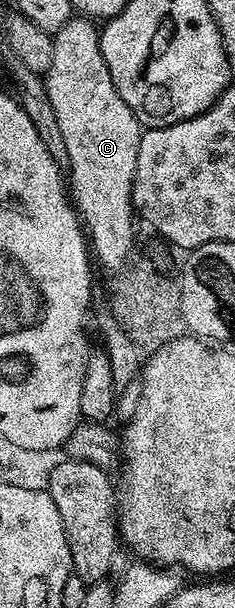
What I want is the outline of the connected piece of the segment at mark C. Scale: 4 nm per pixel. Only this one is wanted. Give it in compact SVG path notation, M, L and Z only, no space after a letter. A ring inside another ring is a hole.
M71 16L64 28L60 28L52 37L52 62L44 71L44 81L48 100L52 102L52 109L56 114L57 123L60 124L61 135L64 136L71 161L68 194L84 223L93 253L94 250L98 253L98 258L107 266L107 271L115 271L128 261L131 257L130 249L134 246L134 173L144 127L136 120L132 108L128 108L128 104L120 100L120 92L116 92L112 84L112 76L108 72L108 64L104 64L100 48L100 30L91 19L85 16Z

